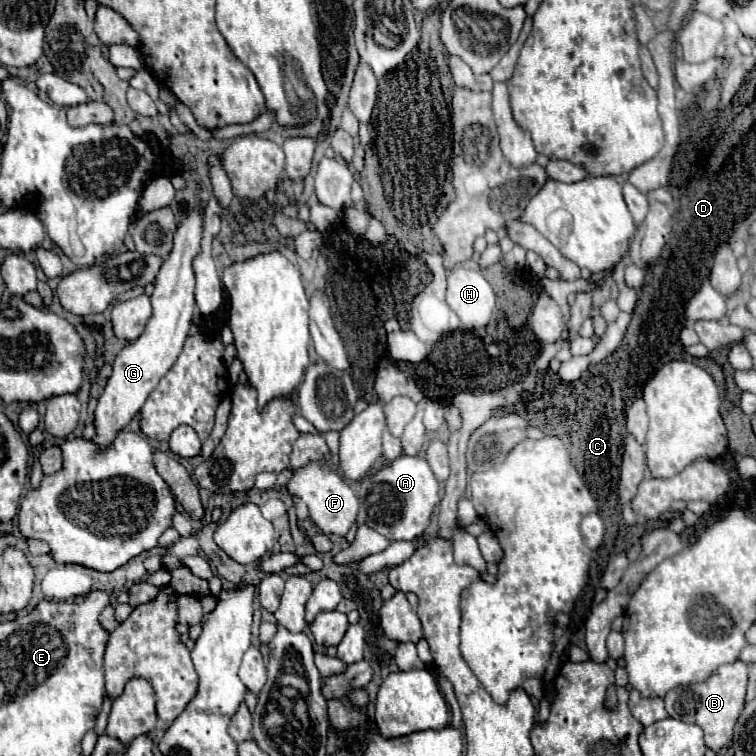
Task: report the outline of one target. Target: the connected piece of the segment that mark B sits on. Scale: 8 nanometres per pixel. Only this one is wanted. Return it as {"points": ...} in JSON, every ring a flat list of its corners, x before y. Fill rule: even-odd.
{"points":[[737,660,731,664,723,664,713,676,709,676,705,682,673,688,665,694,665,710,671,718,693,722,703,728,705,732,705,744,711,750,721,750,729,744,733,738,733,728,737,718,741,716,743,704,745,704,745,688,747,688,747,664]]}

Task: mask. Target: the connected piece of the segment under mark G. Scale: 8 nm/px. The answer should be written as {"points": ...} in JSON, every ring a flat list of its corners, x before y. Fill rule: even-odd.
{"points":[[195,206,189,214,183,216,183,222,177,226,173,250,155,278,155,290,151,296,153,314,145,326,145,332,133,344,127,344,113,362,113,374,107,380,105,392,101,394,95,410,97,434,93,436,93,440,97,444,113,442,115,434,123,430,131,422,131,418,141,410,147,396,153,392,153,388,159,384,159,380,167,374,167,370,175,364,177,356,181,354,183,342,195,318,193,260,201,252,201,238,203,238,203,210]]}

